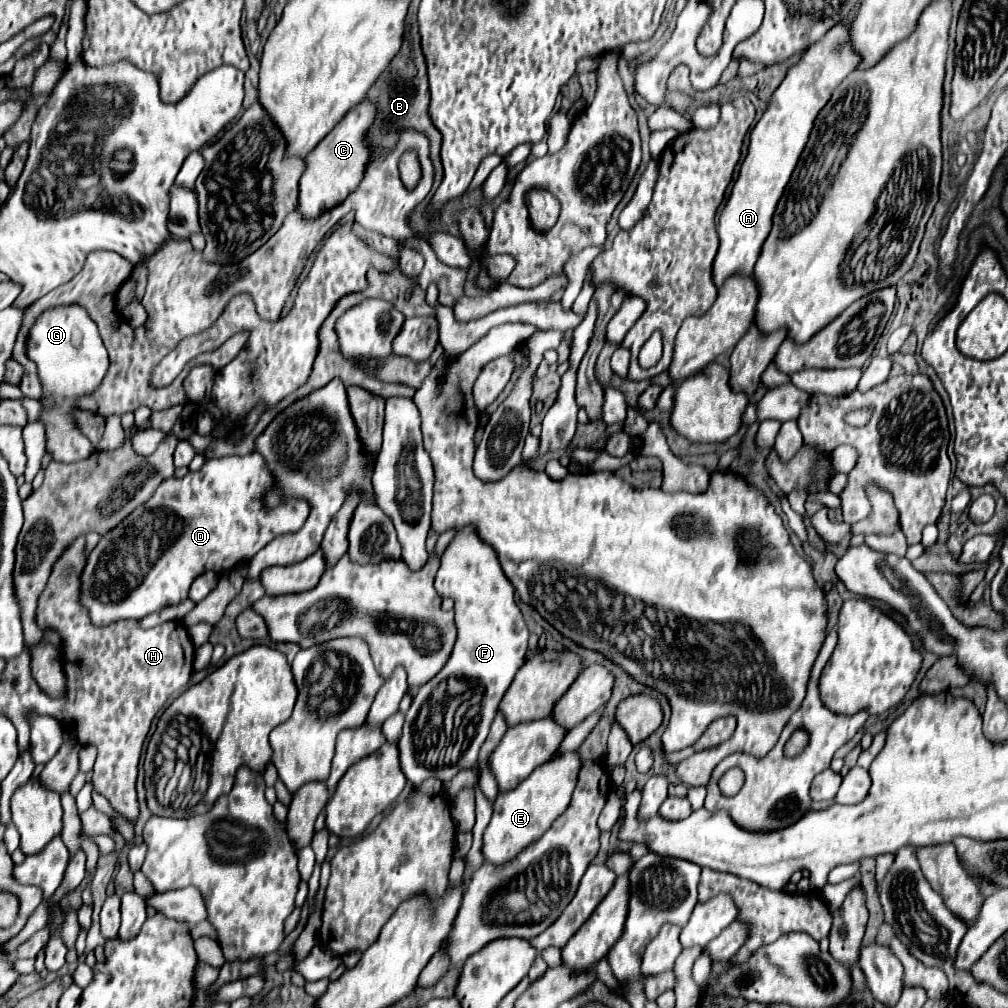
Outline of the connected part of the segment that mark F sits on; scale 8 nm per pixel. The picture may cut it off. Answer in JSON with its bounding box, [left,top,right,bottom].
[398,528,530,786]

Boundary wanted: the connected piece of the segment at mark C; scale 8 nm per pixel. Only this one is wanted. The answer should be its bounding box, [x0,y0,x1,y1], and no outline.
[296,102,374,216]

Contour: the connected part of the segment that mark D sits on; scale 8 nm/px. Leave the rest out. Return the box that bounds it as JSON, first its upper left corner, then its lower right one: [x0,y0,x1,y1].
[80,452,310,626]

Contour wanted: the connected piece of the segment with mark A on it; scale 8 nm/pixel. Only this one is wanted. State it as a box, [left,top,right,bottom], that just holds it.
[712,22,860,288]

